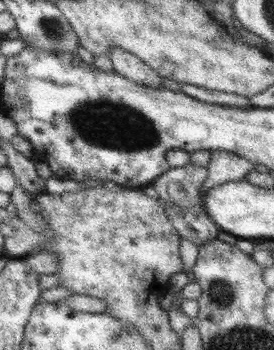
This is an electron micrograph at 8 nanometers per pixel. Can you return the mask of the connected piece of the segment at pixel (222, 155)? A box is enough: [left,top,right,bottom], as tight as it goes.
[203,150,254,193]

